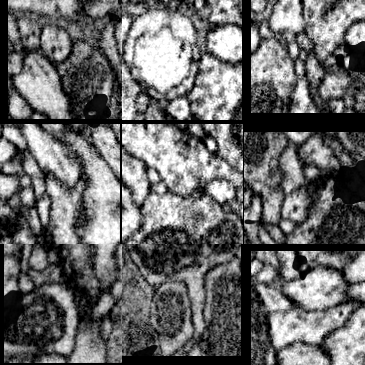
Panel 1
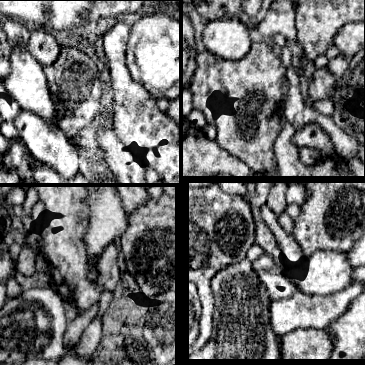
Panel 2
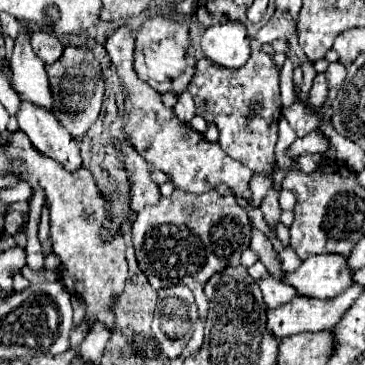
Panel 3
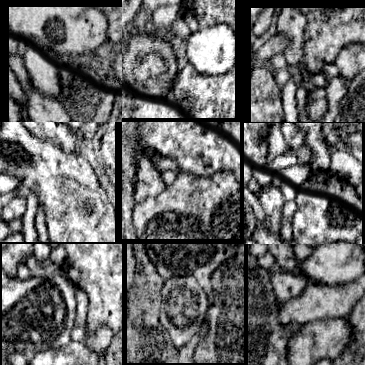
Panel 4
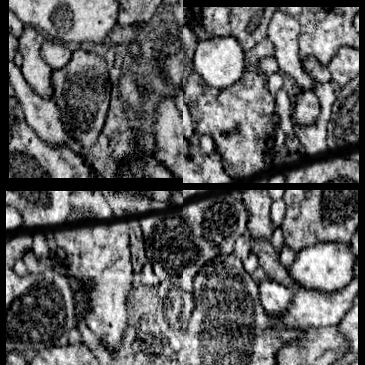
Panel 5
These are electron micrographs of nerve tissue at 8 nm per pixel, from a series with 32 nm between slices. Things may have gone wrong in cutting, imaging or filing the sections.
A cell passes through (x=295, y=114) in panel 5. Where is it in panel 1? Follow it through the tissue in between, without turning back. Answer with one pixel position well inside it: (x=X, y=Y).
(x=335, y=85)

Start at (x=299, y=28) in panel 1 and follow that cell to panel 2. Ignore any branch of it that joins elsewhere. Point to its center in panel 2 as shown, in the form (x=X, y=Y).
(x=280, y=19)

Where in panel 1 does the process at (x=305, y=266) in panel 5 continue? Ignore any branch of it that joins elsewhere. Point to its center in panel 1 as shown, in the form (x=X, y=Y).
(x=318, y=290)

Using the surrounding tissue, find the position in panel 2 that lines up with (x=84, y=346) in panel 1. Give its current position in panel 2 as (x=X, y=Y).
(x=72, y=353)

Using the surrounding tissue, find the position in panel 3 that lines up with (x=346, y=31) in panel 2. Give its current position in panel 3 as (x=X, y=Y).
(x=347, y=38)

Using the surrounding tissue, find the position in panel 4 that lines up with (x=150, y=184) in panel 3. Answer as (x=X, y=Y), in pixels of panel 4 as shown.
(x=150, y=172)

